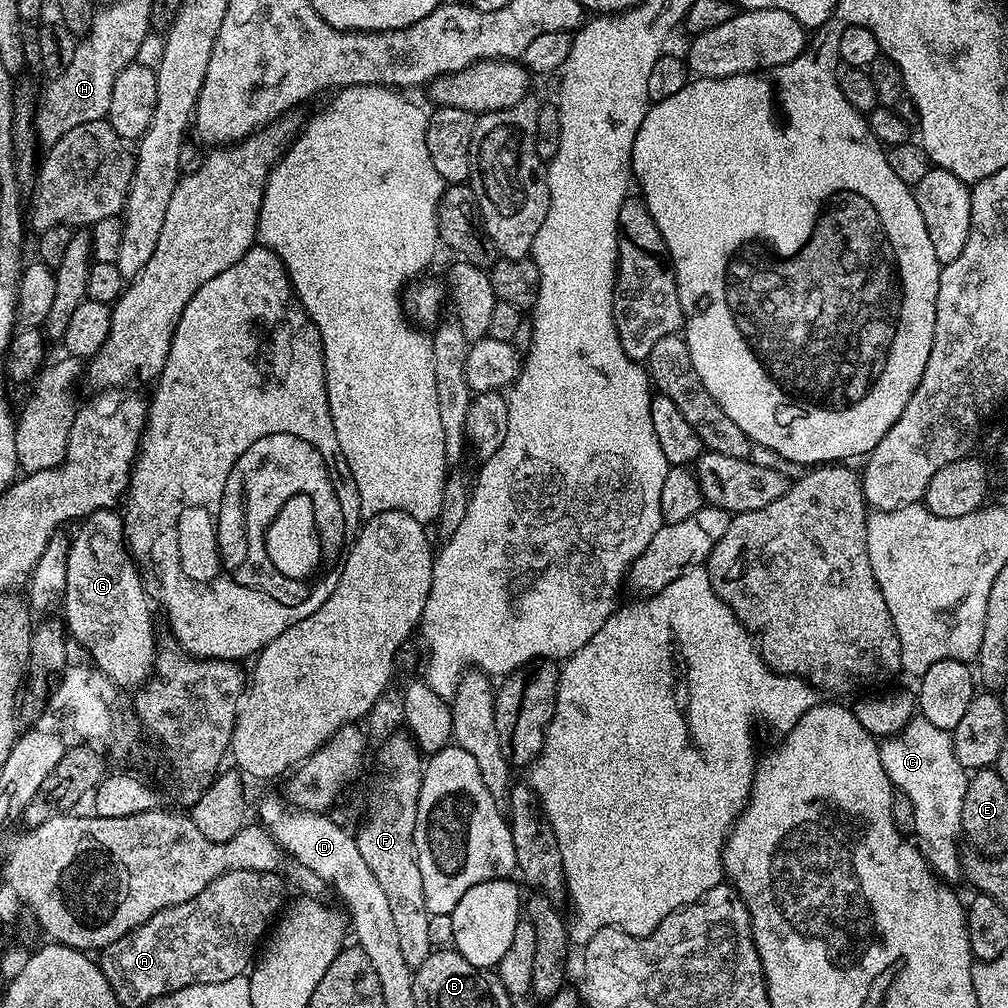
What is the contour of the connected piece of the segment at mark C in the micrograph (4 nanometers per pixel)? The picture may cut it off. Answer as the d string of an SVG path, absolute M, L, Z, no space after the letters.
M913 715L912 719L899 733L879 741L882 770L886 770L886 778L890 778L895 791L906 794L914 806L914 836L918 847L923 852L926 862L932 867L933 872L945 882L959 881L962 876L960 857L962 848L956 843L962 840L962 798L966 798L966 786L969 773L954 758L954 746L951 735L947 731L938 729L933 722L928 722L924 716Z

